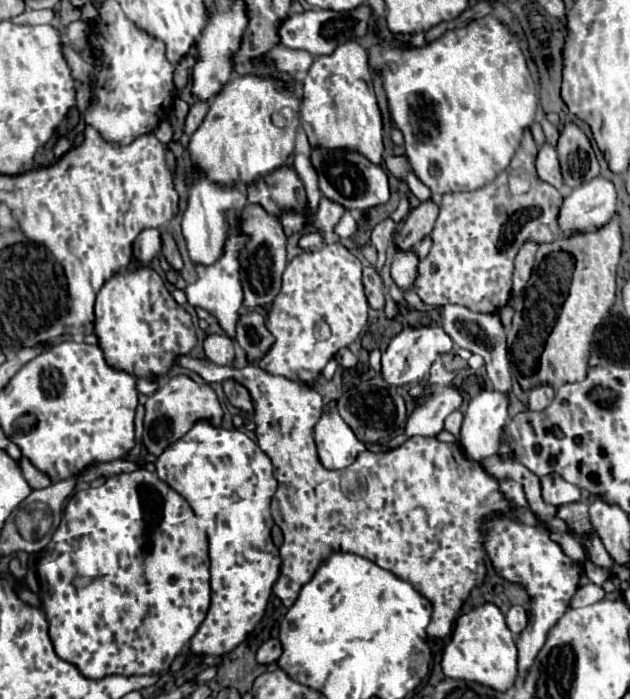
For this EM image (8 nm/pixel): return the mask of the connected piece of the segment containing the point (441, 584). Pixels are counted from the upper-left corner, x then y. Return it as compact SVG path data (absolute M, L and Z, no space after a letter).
M183 356L177 364L197 372L205 382L223 382L237 380L243 384L255 402L255 422L257 422L257 442L261 450L271 458L275 468L275 478L279 488L271 500L271 514L275 524L283 530L285 542L279 548L281 552L281 570L273 586L281 602L291 608L303 584L307 584L315 570L333 554L333 552L351 552L363 556L377 566L393 572L401 580L413 584L413 588L423 594L431 606L433 616L427 626L429 638L447 638L453 630L453 622L461 604L467 600L469 592L475 586L483 584L487 574L485 568L485 546L483 546L483 520L499 512L503 518L517 520L525 526L537 526L545 530L545 524L533 514L529 506L513 506L499 490L499 482L489 476L479 462L469 462L463 456L463 464L455 462L453 444L443 444L435 438L413 436L399 448L393 448L383 454L373 454L369 450L361 452L347 470L327 470L319 462L313 426L321 418L323 400L317 390L303 384L291 382L283 376L271 376L261 370L257 364L249 364L243 370L231 366L219 366L209 360L195 360Z

